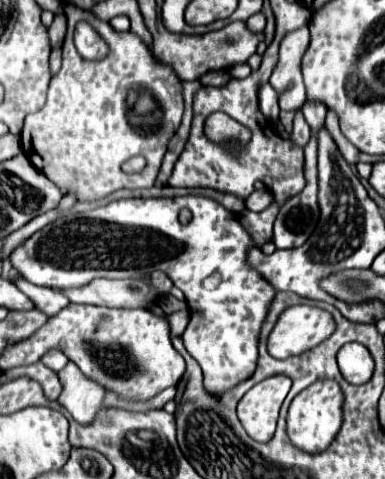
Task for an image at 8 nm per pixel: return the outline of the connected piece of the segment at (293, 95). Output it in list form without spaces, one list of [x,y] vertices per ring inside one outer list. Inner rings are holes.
[[[304,26],[289,32],[279,44],[279,60],[271,74],[271,86],[279,94],[281,110],[297,110],[297,106],[301,106],[301,98],[305,98],[299,62],[309,42],[310,31],[308,26]]]

